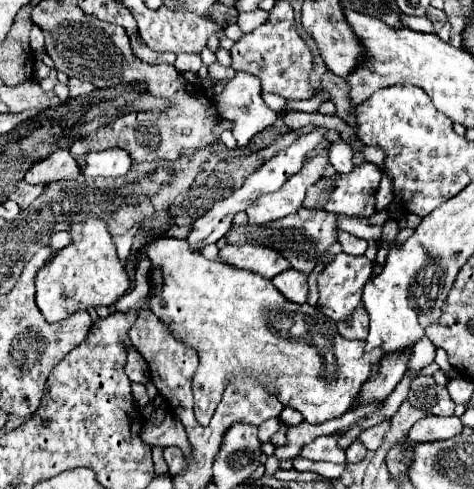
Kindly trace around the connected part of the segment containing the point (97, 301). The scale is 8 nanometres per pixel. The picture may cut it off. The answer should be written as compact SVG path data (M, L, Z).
M90 219L76 223L70 233L72 243L56 251L36 277L36 305L48 323L64 321L76 311L110 307L130 289L128 273L116 257L116 247L104 221Z

